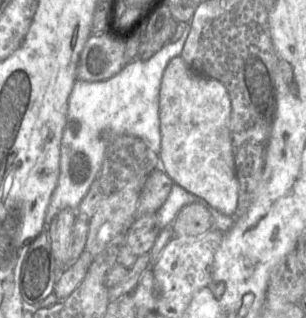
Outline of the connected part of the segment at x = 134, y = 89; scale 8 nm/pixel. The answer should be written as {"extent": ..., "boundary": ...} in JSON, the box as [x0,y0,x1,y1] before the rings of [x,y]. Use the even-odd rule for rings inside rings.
{"extent":[45,23,190,227],"boundary":[[[190,23],[181,38],[175,43],[167,43],[149,60],[142,61],[136,57],[127,63],[115,76],[98,82],[76,80],[68,100],[67,124],[64,128],[60,146],[60,173],[56,187],[51,195],[46,214],[45,227],[63,209],[77,210],[80,202],[87,194],[91,184],[98,179],[101,171],[104,154],[108,143],[119,135],[132,135],[142,139],[149,149],[158,154],[161,150],[160,132],[160,85],[168,63],[175,57],[181,56],[184,45],[190,34]],[[79,121],[80,129],[77,133],[72,131],[72,122]]]}

